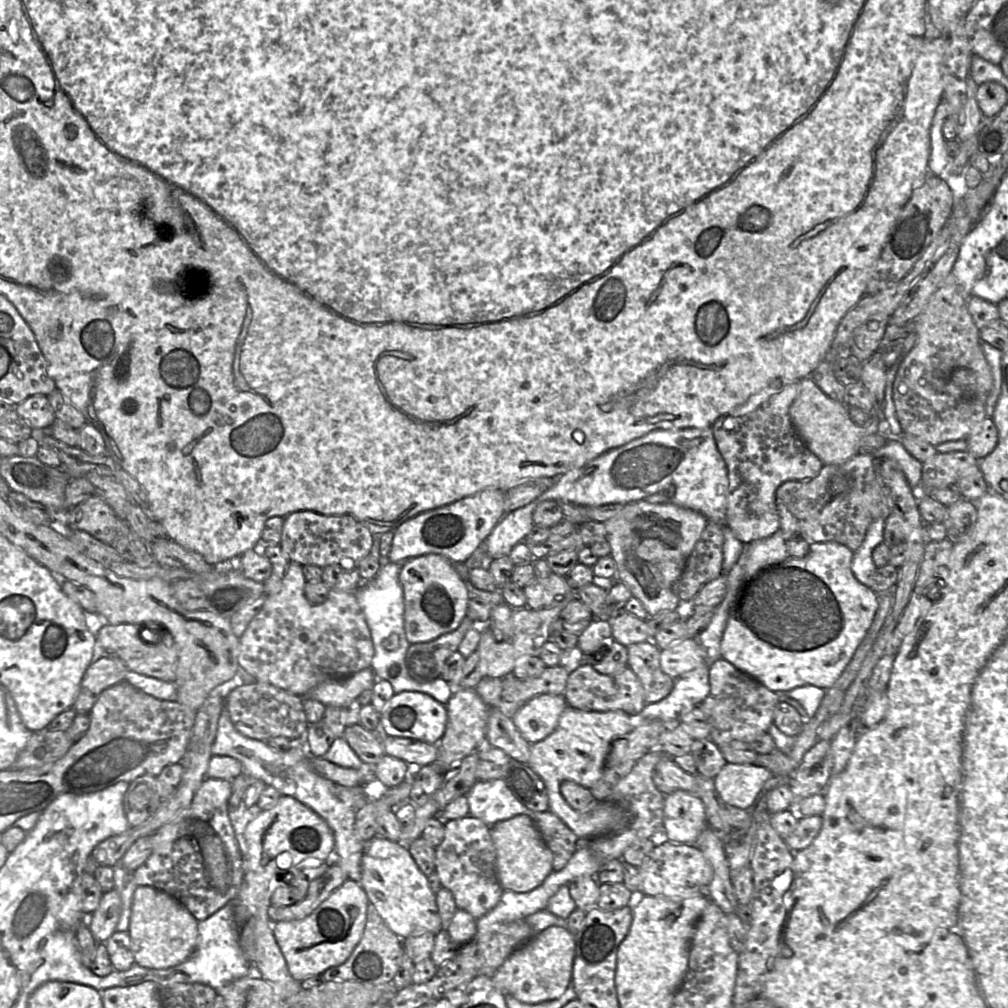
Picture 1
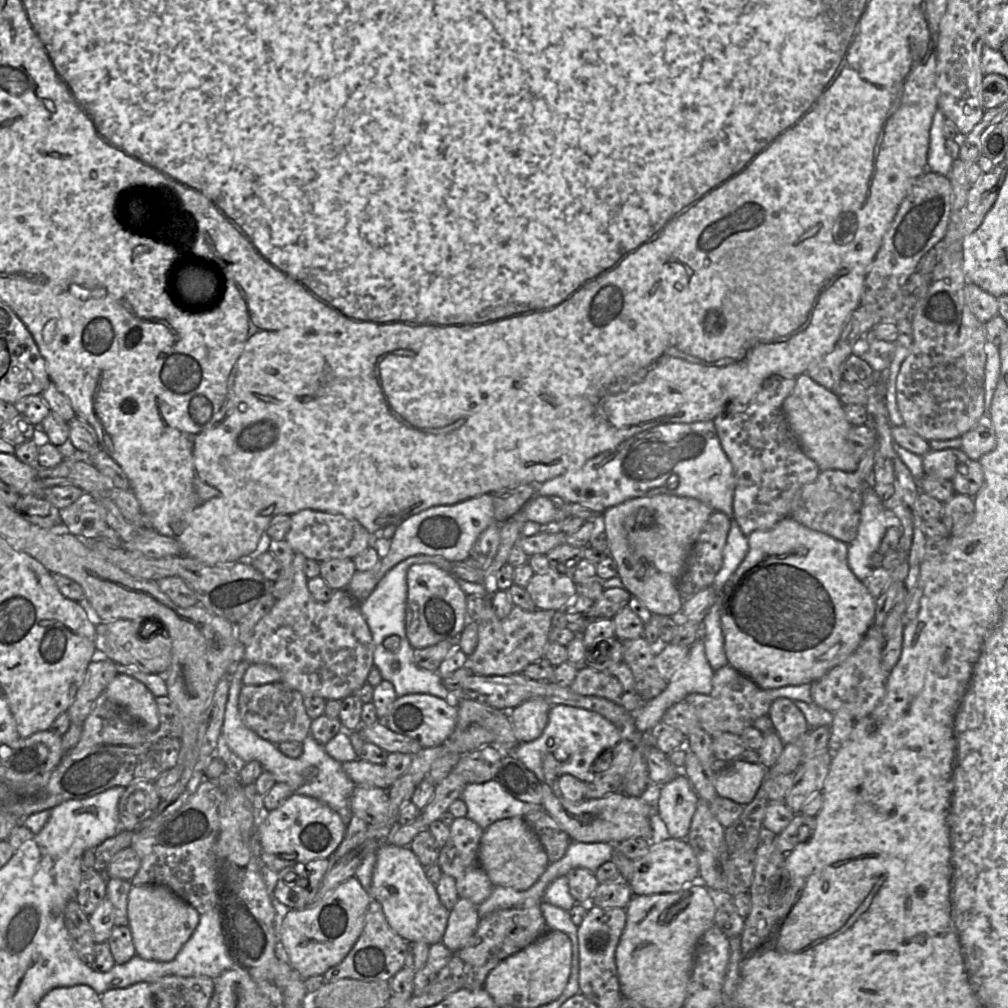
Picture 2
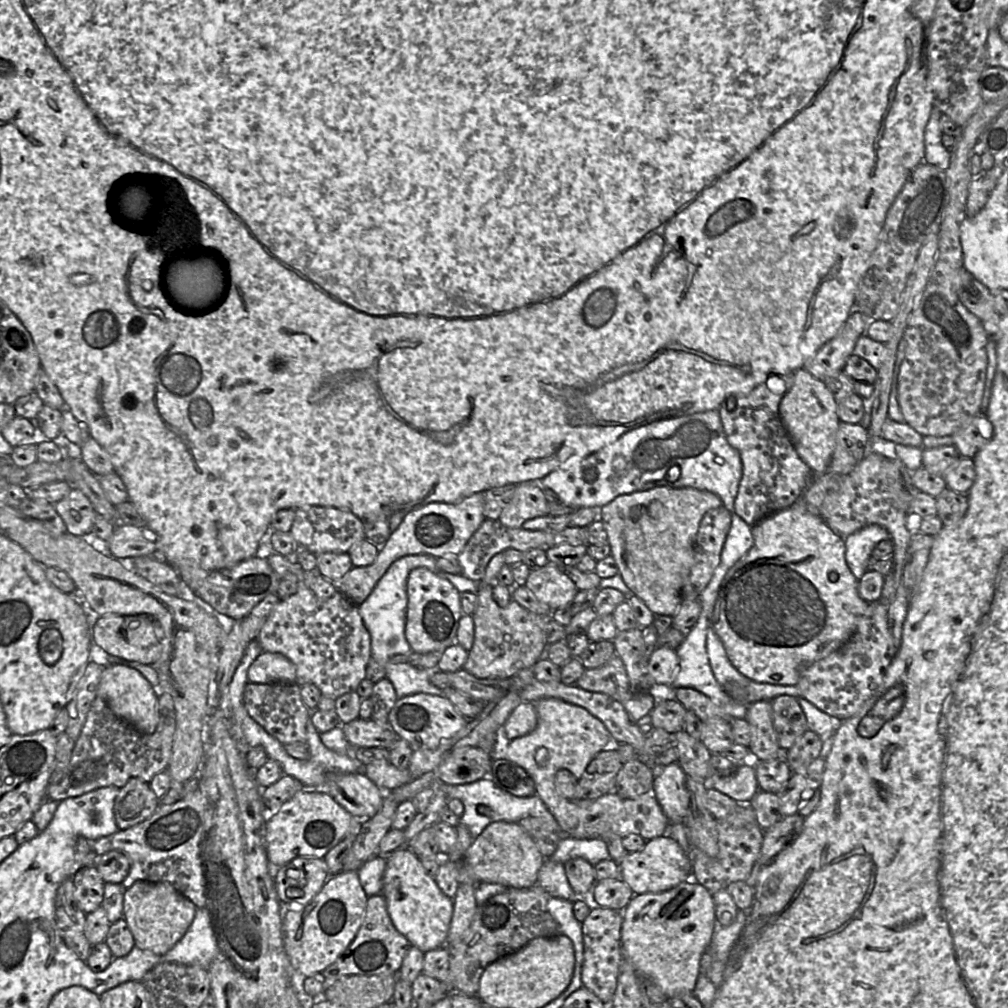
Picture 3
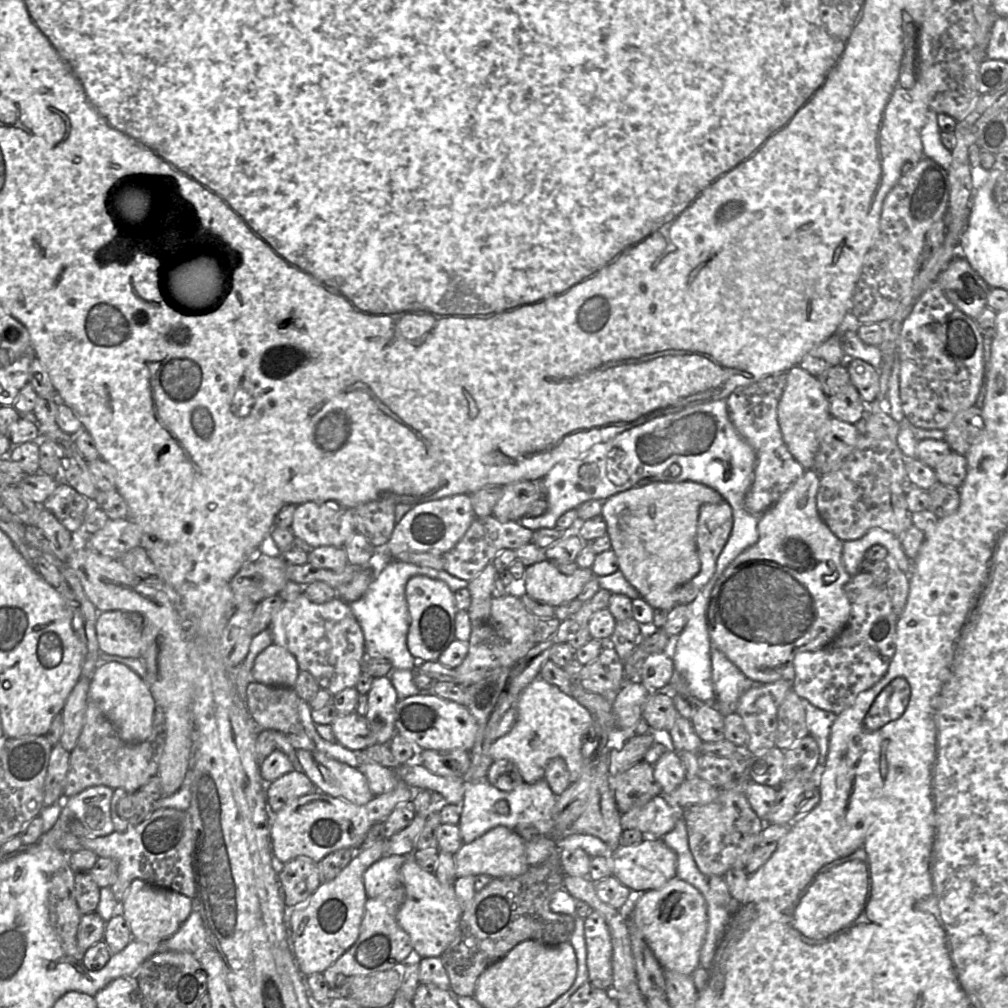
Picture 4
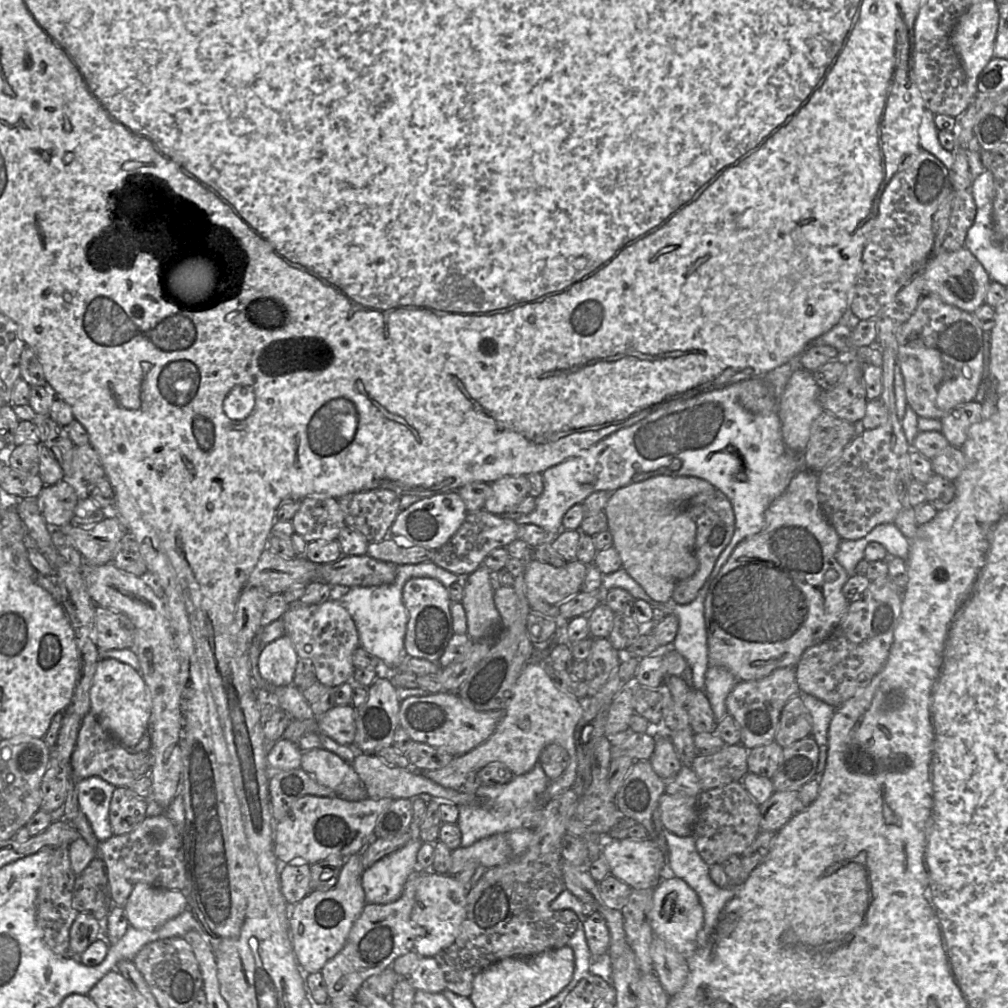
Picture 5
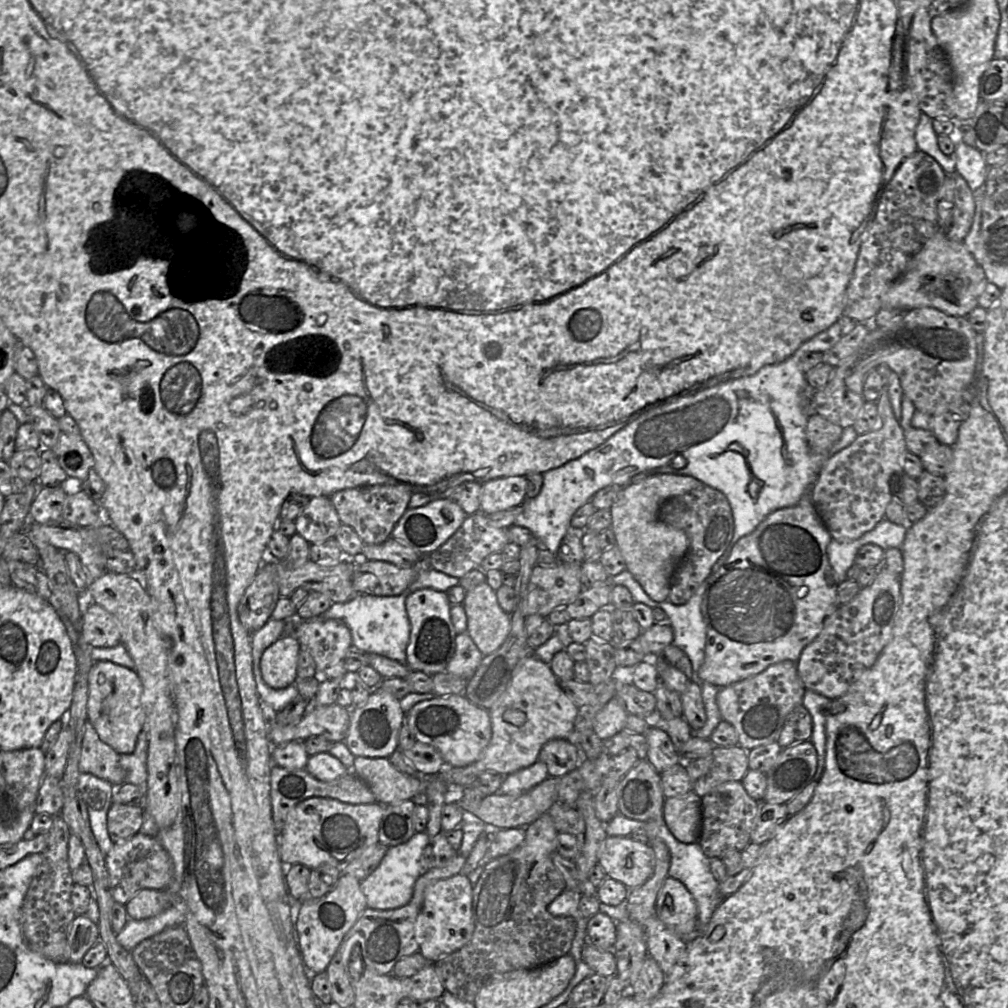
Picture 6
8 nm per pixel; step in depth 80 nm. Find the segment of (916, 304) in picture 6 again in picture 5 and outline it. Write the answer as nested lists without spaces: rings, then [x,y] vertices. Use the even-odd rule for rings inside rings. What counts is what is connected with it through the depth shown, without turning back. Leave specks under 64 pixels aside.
[[[962,247],[957,251],[935,252],[923,270],[925,293],[933,294],[945,303],[974,314],[985,303],[991,279],[973,254]]]

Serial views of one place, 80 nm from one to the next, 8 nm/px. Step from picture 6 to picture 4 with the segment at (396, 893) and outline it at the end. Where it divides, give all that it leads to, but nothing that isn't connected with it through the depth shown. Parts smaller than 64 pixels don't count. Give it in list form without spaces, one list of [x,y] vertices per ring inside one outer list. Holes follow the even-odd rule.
[[[384,855],[363,875],[367,898],[374,898],[400,885],[400,868],[412,855]]]

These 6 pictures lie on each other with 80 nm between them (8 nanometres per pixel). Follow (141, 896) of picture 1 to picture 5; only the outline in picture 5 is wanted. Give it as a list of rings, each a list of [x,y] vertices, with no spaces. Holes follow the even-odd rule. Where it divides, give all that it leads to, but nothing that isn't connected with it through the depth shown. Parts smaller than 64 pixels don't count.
[[[137,883],[123,909],[129,925],[138,930],[155,930],[188,907],[182,891]]]

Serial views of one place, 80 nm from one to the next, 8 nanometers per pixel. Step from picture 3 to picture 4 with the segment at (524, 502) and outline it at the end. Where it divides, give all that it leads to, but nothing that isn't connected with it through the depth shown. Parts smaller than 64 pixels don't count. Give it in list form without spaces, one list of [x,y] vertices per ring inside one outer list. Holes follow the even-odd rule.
[[[519,481],[503,486],[502,495],[493,508],[492,516],[501,522],[519,521],[530,506],[540,498],[531,481]]]

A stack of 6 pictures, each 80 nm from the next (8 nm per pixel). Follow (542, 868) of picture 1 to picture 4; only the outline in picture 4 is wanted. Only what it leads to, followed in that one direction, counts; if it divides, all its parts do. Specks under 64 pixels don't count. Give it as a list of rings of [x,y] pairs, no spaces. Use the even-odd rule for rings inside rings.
[[[505,826],[492,828],[474,841],[462,844],[458,852],[454,854],[454,858],[457,877],[469,875],[476,877],[481,874],[487,874],[493,878],[517,877],[529,868],[525,840],[514,830]]]

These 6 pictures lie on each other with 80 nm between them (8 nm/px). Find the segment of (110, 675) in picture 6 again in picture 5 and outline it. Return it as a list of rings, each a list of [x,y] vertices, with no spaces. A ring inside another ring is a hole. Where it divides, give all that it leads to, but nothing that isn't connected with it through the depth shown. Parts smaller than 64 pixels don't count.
[[[100,659],[90,687],[90,712],[102,728],[126,748],[135,747],[148,731],[151,698],[141,674],[115,659]]]

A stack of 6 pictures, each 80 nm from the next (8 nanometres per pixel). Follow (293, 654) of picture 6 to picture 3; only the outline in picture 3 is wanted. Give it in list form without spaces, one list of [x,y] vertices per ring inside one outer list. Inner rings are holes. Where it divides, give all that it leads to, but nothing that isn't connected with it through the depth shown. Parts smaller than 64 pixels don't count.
[[[261,652],[247,673],[250,683],[295,683],[296,667],[280,653]]]

